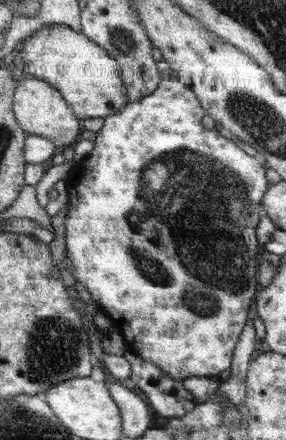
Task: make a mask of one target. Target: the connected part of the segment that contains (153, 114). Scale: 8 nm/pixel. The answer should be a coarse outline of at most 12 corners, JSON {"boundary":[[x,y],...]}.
{"boundary":[[167,74],[62,185],[127,351],[233,362],[266,168]]}

